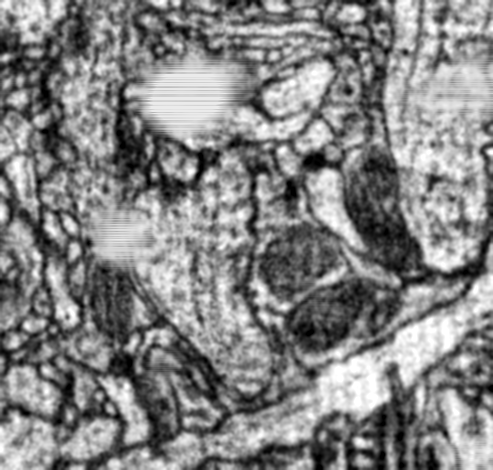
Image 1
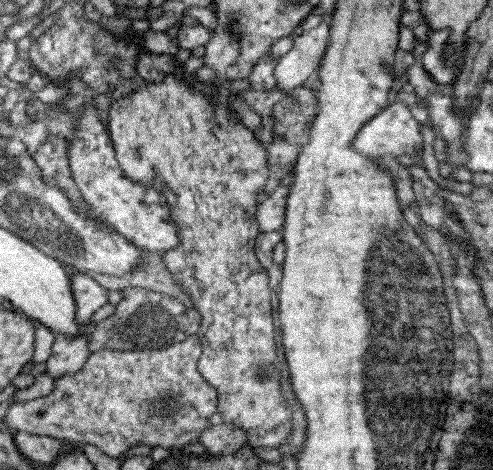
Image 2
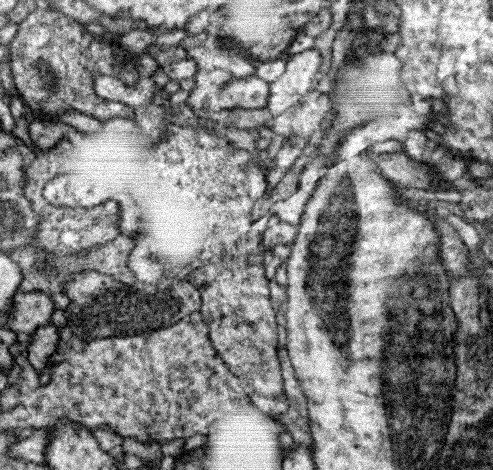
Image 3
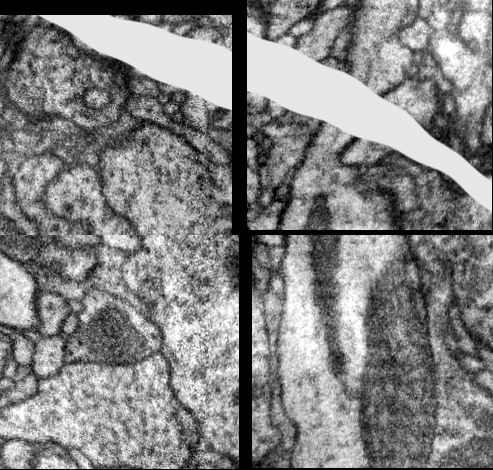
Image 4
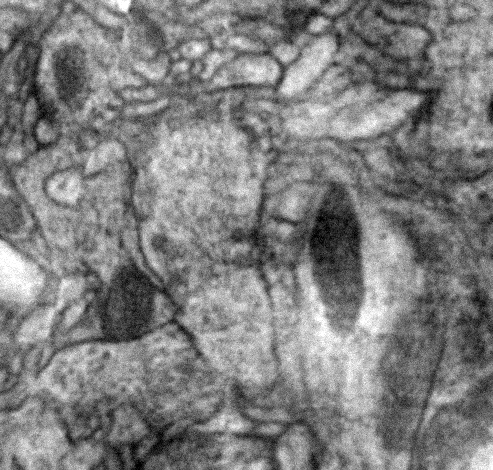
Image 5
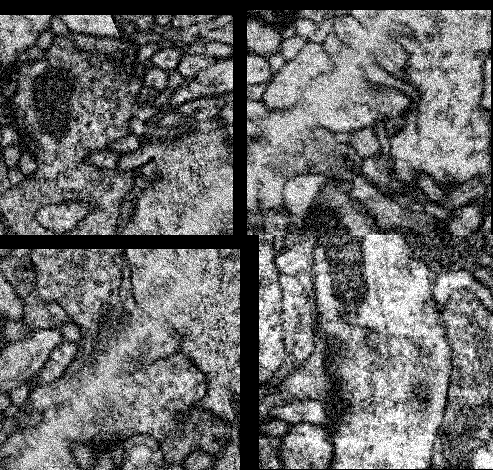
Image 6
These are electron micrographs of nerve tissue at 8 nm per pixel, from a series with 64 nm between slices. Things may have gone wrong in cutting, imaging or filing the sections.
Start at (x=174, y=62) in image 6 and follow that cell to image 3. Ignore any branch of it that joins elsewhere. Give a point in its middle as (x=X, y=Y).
(x=177, y=71)

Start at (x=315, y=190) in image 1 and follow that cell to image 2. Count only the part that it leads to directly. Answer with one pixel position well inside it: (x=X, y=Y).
(x=271, y=214)

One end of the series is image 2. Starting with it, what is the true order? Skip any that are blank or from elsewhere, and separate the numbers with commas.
2, 4, 3, 5, 6, 1

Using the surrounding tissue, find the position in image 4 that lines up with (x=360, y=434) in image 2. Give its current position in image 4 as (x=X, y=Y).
(x=352, y=449)

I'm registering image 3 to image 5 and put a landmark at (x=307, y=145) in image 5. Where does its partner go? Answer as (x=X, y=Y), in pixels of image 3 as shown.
(x=295, y=163)

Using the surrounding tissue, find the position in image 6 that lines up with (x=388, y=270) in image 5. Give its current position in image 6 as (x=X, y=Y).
(x=391, y=267)

